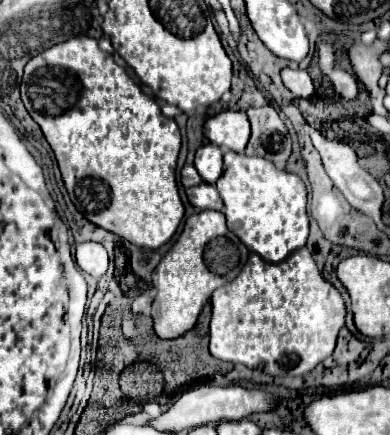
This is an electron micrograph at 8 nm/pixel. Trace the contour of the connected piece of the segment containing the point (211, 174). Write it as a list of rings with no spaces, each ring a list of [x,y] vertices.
[[[214,144],[200,146],[196,150],[194,166],[196,166],[196,170],[198,170],[198,174],[202,176],[204,182],[214,184],[222,174],[222,150]]]

